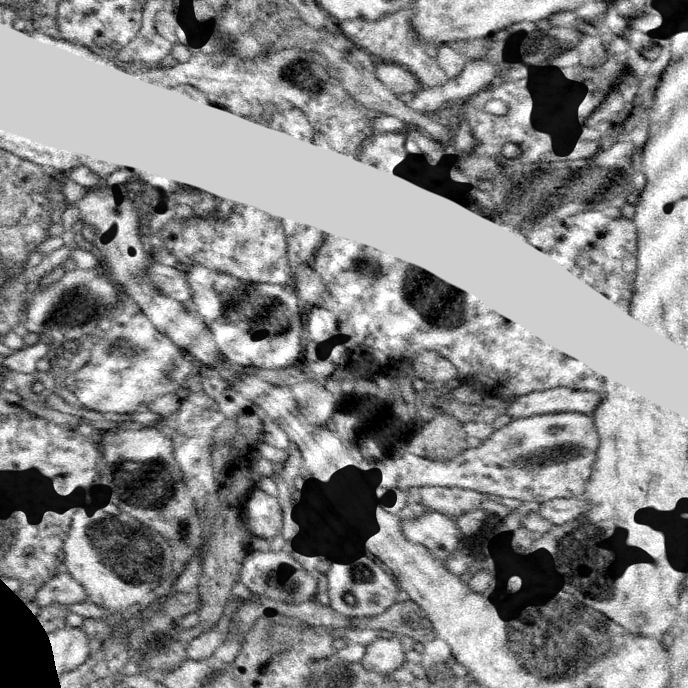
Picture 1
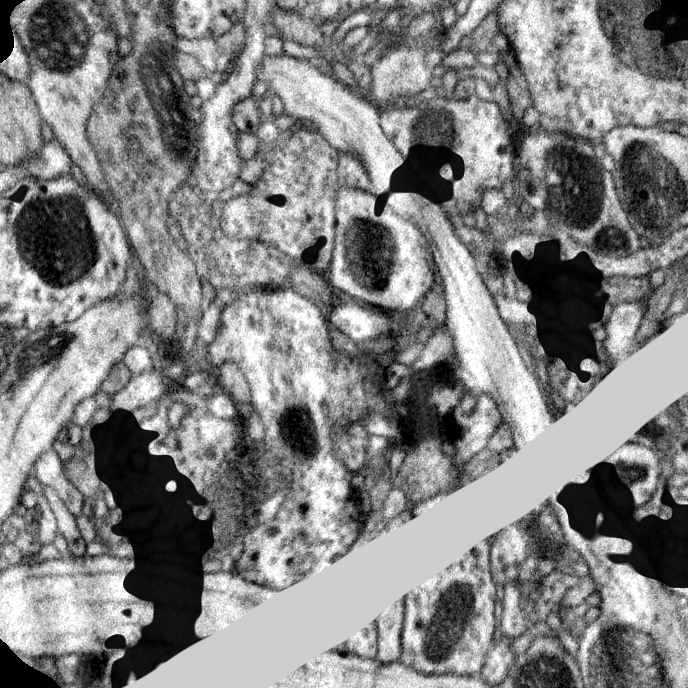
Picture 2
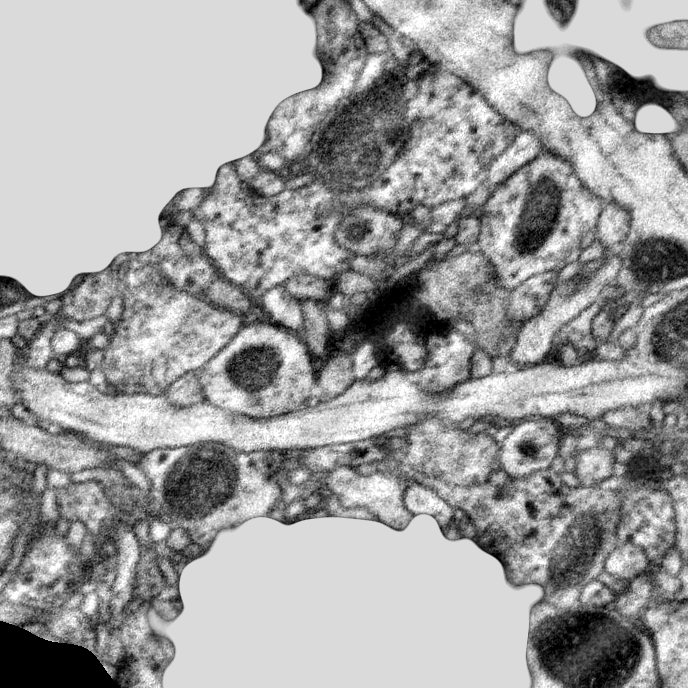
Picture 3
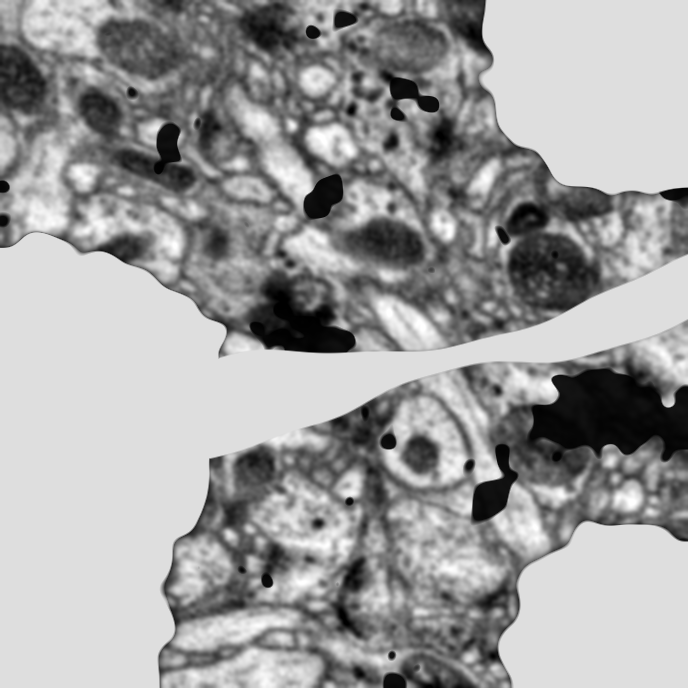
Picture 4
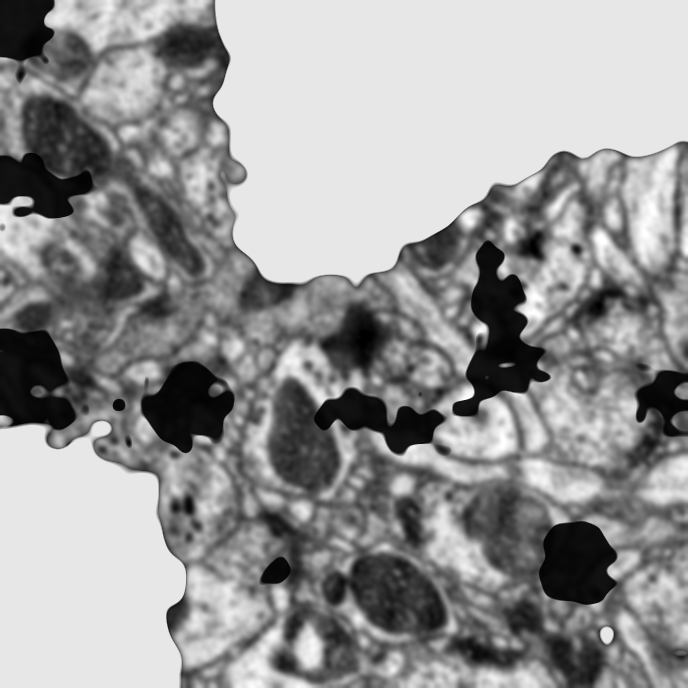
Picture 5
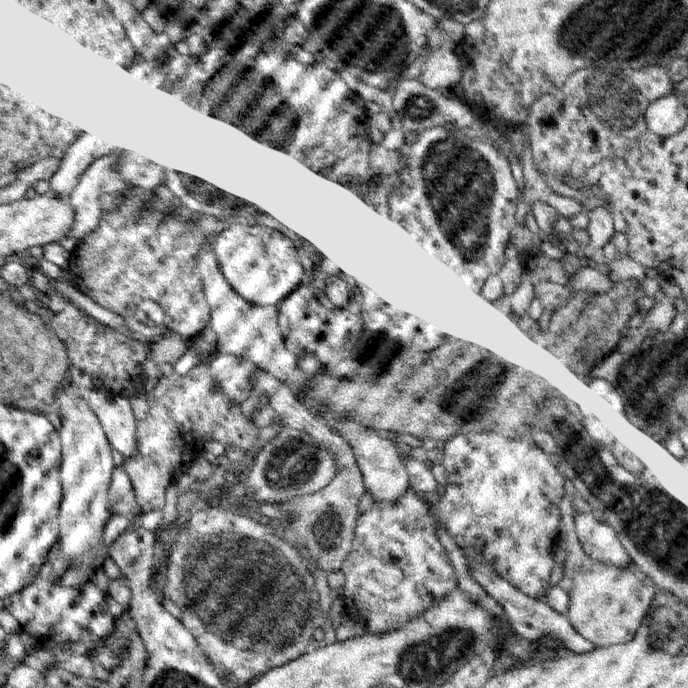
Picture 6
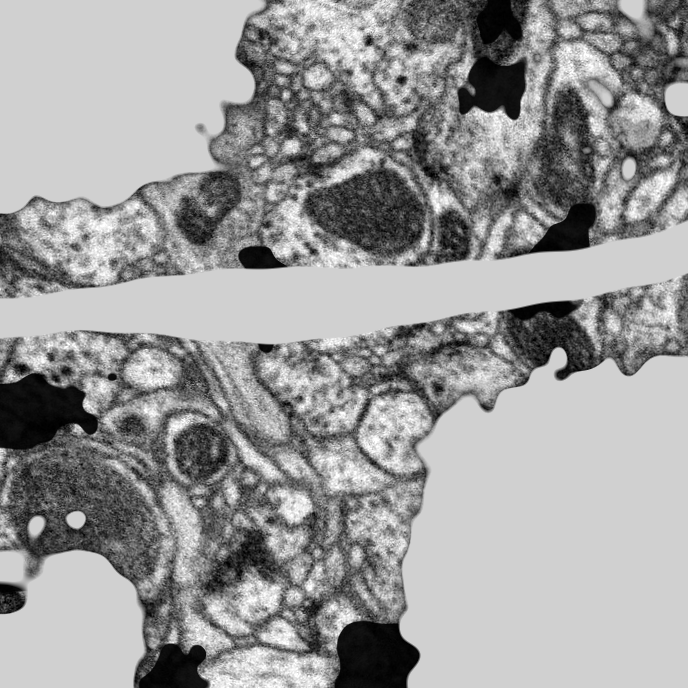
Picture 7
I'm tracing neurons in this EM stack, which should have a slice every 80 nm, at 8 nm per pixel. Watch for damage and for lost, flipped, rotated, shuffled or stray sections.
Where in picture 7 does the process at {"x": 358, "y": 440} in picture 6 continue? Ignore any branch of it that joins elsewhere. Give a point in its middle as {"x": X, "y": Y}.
{"x": 148, "y": 368}

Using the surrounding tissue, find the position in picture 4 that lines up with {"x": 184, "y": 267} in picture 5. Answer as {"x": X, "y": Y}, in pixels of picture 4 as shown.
{"x": 171, "y": 167}

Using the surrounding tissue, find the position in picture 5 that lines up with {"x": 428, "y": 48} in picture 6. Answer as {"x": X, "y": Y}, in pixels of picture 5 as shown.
{"x": 338, "y": 579}

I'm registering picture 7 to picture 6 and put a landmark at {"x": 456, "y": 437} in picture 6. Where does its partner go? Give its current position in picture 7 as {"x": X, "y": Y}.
{"x": 165, "y": 240}

